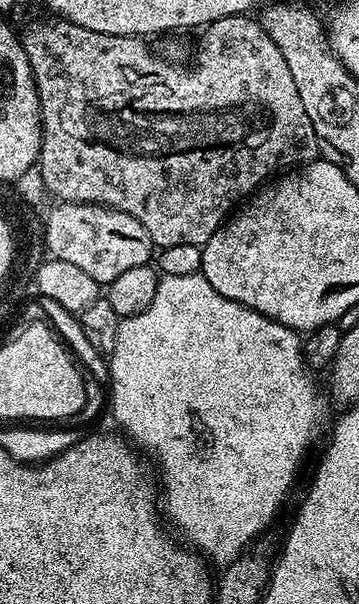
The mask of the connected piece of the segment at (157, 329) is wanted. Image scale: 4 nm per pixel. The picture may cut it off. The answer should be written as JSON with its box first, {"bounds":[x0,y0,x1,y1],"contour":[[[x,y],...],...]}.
{"bounds":[110,272,324,566],"contour":[[[180,272],[177,276],[161,275],[158,290],[154,290],[154,302],[150,302],[142,314],[121,319],[118,342],[110,354],[110,408],[112,404],[112,416],[124,427],[123,435],[130,438],[141,453],[149,452],[160,459],[160,472],[164,475],[162,508],[166,516],[168,511],[169,518],[192,539],[193,549],[199,550],[205,557],[213,556],[220,566],[224,566],[241,555],[257,538],[263,537],[267,533],[264,531],[271,526],[272,519],[279,514],[280,507],[300,472],[300,463],[316,436],[316,427],[324,416],[324,400],[312,377],[313,369],[305,359],[301,333],[238,302],[222,298],[222,294],[218,294],[218,290],[206,282],[203,274],[193,272]]]}

